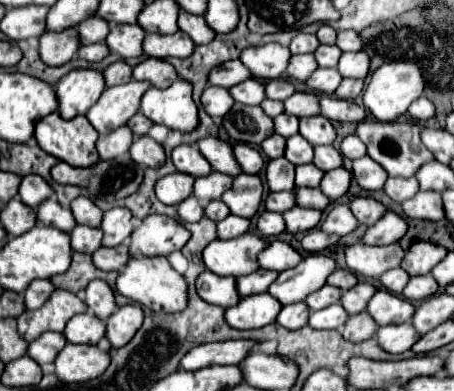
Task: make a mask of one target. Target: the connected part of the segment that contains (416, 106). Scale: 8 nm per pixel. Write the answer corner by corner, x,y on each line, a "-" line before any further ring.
419,97
419,99
415,99
411,103
411,107
407,109
407,115
411,119
415,119
415,121
427,121
427,119
431,119
435,115
435,107
433,107
433,103
429,99

